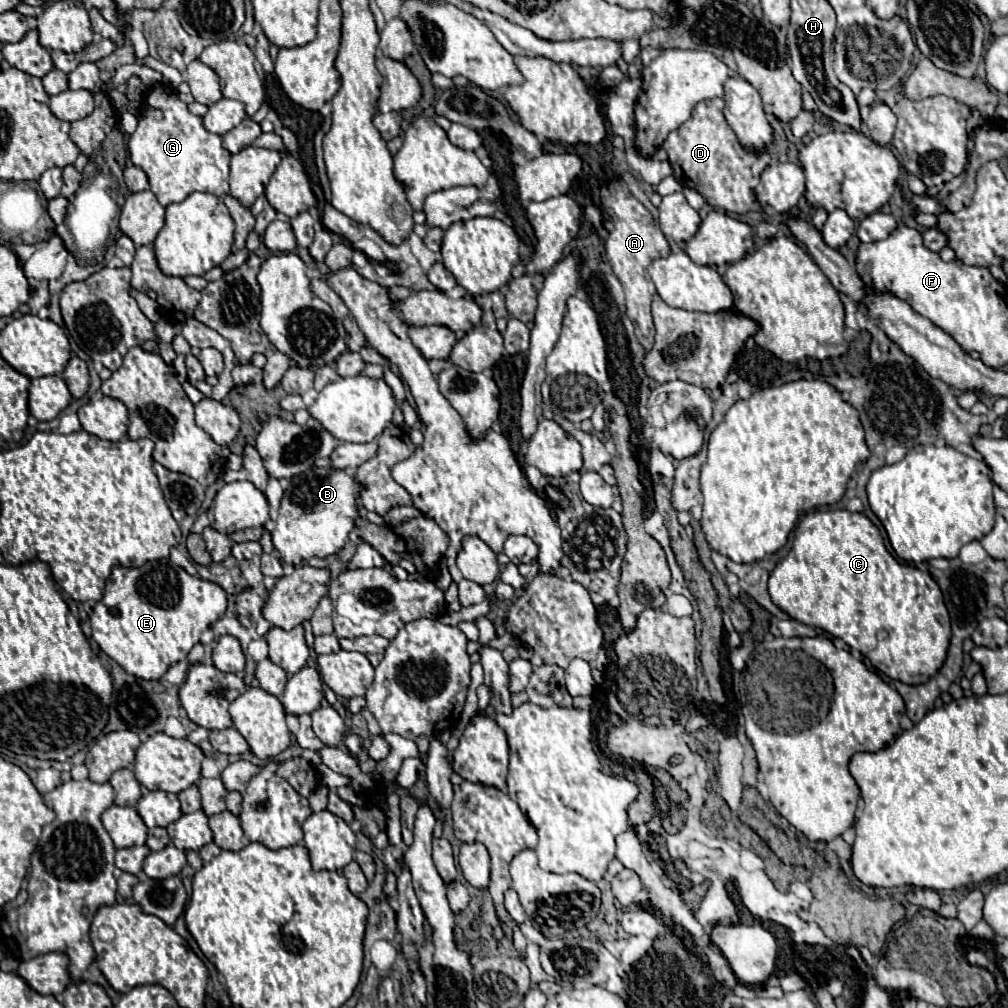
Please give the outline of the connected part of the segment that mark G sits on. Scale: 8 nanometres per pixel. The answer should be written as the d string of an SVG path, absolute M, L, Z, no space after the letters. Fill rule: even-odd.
M156 86L142 100L138 114L138 128L128 140L128 154L134 166L142 168L148 176L150 190L158 198L162 206L182 202L192 192L208 192L214 196L222 196L228 192L228 162L230 152L222 148L222 140L218 134L210 134L202 126L202 118L188 112L186 104L176 96L176 92L168 86Z

